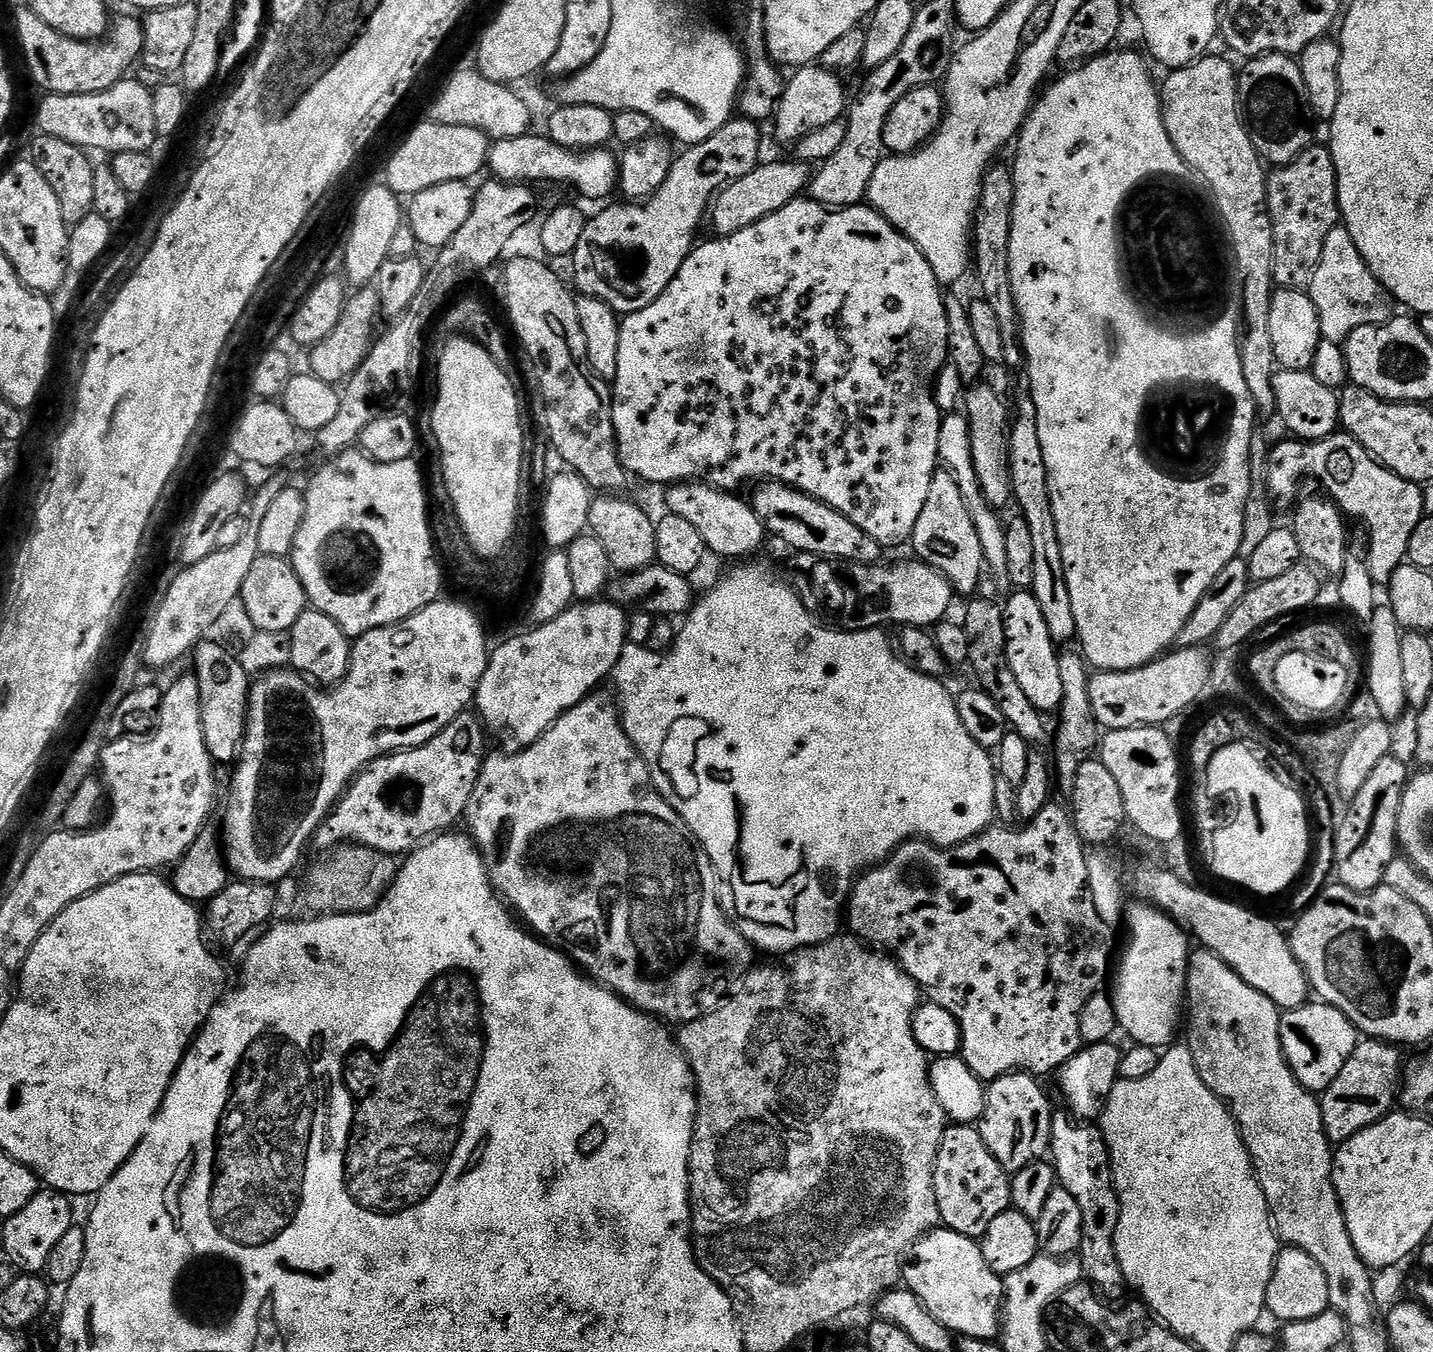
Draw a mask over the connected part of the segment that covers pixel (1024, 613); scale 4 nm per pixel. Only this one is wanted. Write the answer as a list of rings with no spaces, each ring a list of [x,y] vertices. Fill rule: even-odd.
[[[1016,590],[1003,601],[1002,607],[1004,610],[1004,625],[1006,626],[1006,658],[1008,659],[1010,670],[1014,670],[1014,678],[1018,678],[1018,686],[1022,686],[1022,691],[1026,694],[1026,698],[1030,698],[1030,702],[1034,704],[1037,710],[1045,714],[1055,713],[1059,709],[1062,702],[1062,694],[1064,693],[1062,690],[1062,678],[1058,678],[1058,662],[1060,657],[1058,655],[1058,646],[1050,638],[1050,630],[1046,630],[1046,618],[1042,618],[1042,609],[1038,607],[1038,598],[1034,598],[1031,591]]]

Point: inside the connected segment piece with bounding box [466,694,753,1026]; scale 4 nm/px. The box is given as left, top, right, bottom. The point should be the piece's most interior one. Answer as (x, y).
(581, 847)

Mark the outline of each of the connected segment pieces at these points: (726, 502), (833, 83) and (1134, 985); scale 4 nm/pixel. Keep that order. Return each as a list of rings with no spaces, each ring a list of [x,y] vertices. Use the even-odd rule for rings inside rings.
[[[685,482],[674,484],[667,489],[664,500],[668,503],[667,511],[671,515],[683,518],[696,527],[702,534],[702,542],[709,553],[725,556],[728,560],[736,560],[739,556],[752,558],[764,544],[766,533],[764,523],[754,514],[751,503],[747,499],[739,500],[739,495],[731,491],[714,488],[707,482]]]
[[[801,66],[787,77],[784,93],[780,104],[776,108],[774,125],[776,136],[788,146],[795,145],[796,141],[806,138],[810,130],[819,130],[828,123],[841,119],[846,112],[844,100],[844,84],[839,75],[829,72],[823,66]]]
[[[1136,902],[1126,912],[1126,929],[1128,928],[1128,945],[1124,948],[1124,957],[1120,960],[1120,969],[1115,969],[1116,992],[1111,993],[1112,1001],[1116,1007],[1116,1023],[1121,1033],[1129,1036],[1132,1044],[1150,1046],[1157,1050],[1164,1050],[1173,1043],[1172,1035],[1176,1027],[1181,1027],[1182,1013],[1186,1008],[1186,993],[1188,990],[1188,957],[1190,936],[1187,931],[1172,917],[1153,908],[1151,904]]]

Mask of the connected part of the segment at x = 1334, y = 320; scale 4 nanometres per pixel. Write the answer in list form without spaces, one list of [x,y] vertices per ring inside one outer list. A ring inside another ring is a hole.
[[[1343,226],[1326,234],[1322,258],[1306,291],[1314,302],[1314,310],[1318,310],[1321,337],[1335,344],[1343,345],[1354,330],[1362,326],[1380,326],[1394,315],[1392,296],[1384,289],[1382,282],[1374,278],[1370,266],[1366,266],[1362,254],[1358,254],[1354,238],[1350,238],[1347,228]]]

